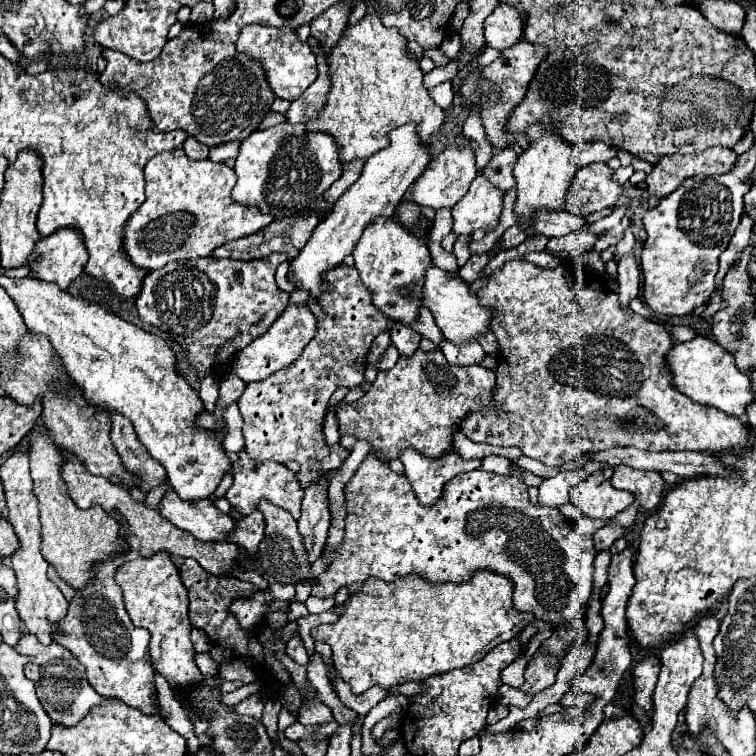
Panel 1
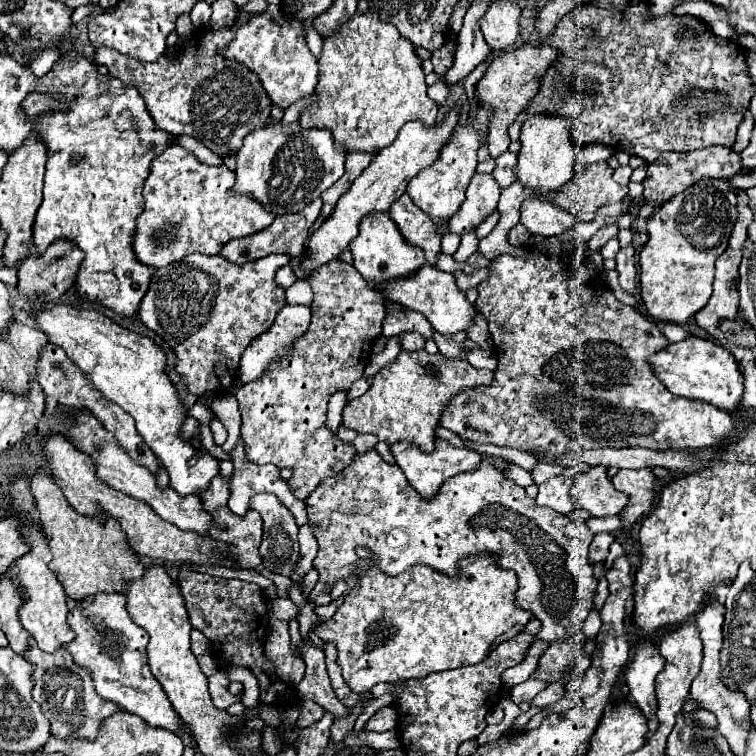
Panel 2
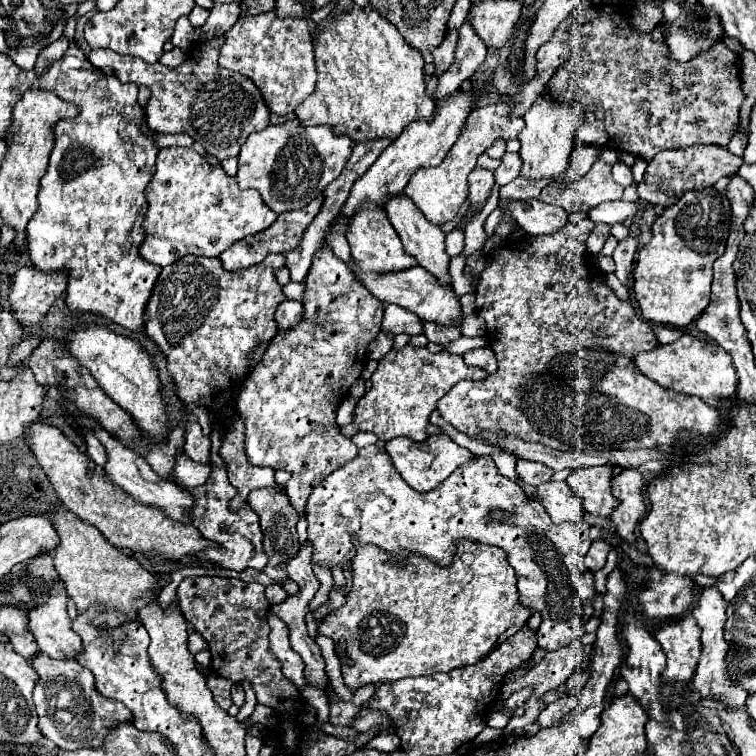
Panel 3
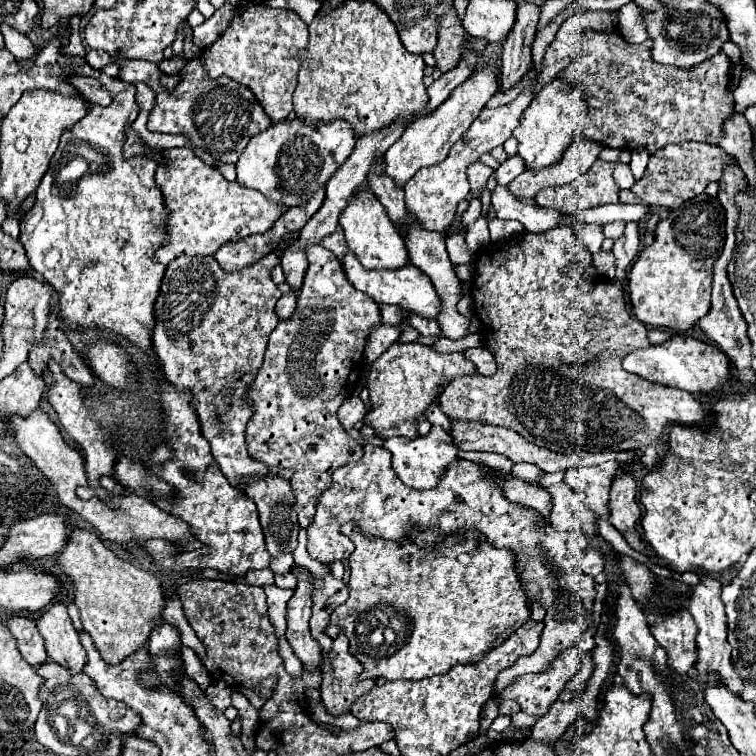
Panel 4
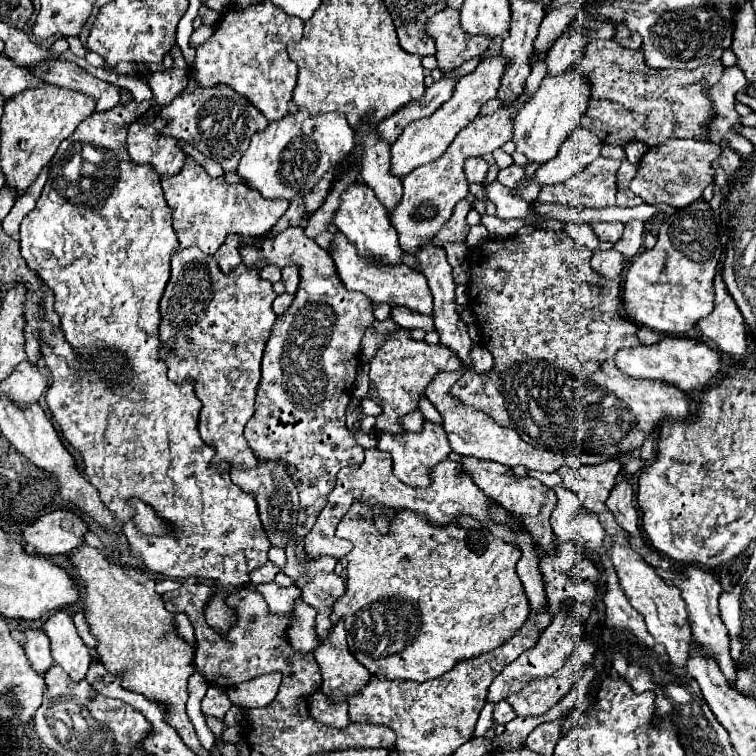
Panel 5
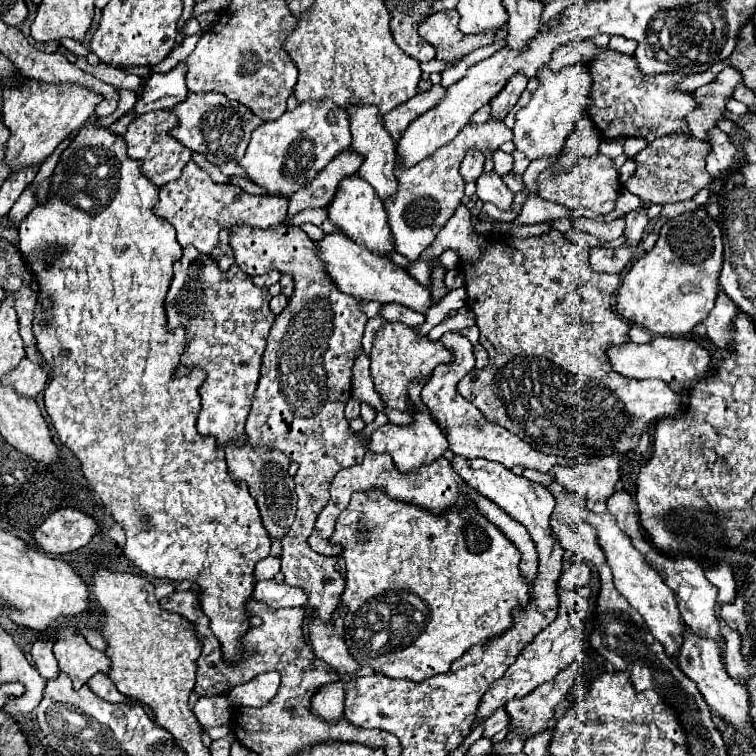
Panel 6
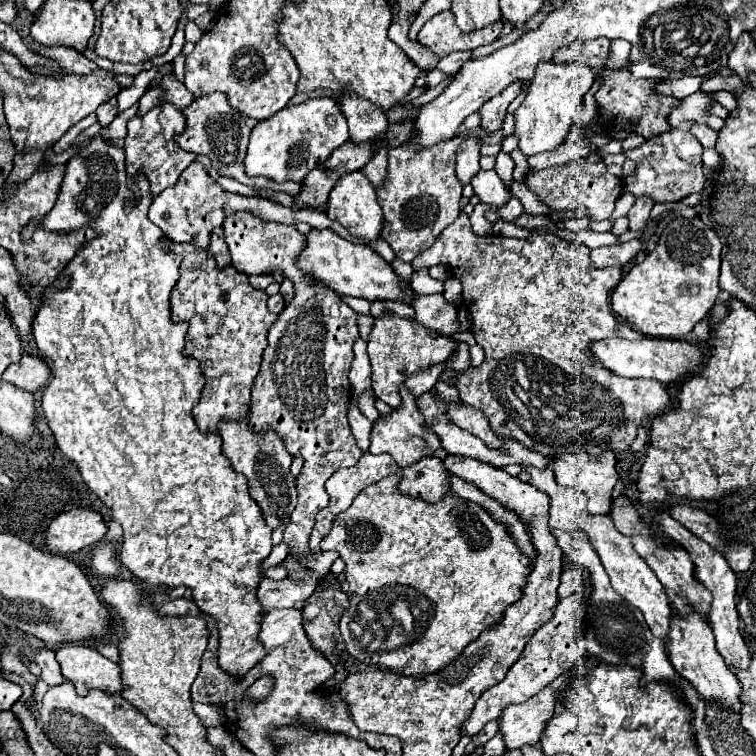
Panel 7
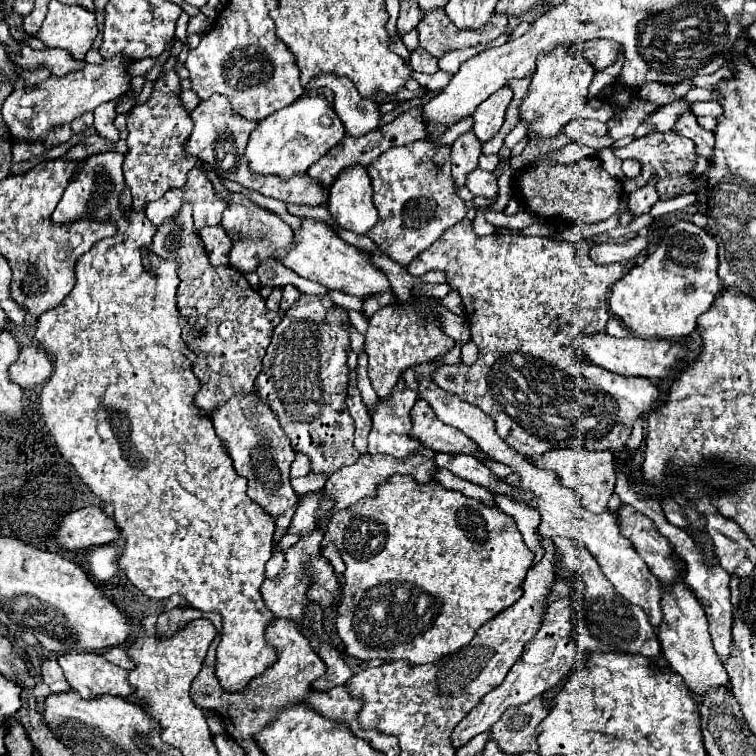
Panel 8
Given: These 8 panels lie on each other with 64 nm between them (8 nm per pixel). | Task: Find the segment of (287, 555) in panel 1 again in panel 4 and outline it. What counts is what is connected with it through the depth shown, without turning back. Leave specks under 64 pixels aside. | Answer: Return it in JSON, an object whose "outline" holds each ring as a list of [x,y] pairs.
{"outline":[[[268,474],[264,480],[256,480],[256,482],[248,482],[246,488],[246,496],[254,500],[258,512],[260,512],[260,524],[266,536],[266,550],[272,554],[272,558],[278,558],[280,554],[292,554],[294,546],[296,546],[296,538],[298,538],[298,518],[294,514],[292,508],[292,490],[290,484],[282,478],[278,478],[276,474]]]}

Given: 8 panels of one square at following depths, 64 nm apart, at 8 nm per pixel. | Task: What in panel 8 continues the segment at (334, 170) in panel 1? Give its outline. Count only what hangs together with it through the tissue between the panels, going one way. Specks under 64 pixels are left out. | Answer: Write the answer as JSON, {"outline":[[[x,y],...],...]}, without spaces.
{"outline":[[[310,96],[260,120],[246,146],[250,172],[272,174],[278,178],[294,178],[294,174],[306,172],[346,136],[346,128],[332,108],[334,106],[324,96]]]}

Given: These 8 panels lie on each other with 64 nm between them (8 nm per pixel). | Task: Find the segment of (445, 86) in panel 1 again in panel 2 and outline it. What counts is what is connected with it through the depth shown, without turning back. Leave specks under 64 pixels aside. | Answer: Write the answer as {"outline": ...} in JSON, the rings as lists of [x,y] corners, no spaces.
{"outline":[[[436,82],[432,86],[428,86],[428,96],[438,104],[444,106],[448,102],[450,96],[450,86],[446,86],[446,82]]]}

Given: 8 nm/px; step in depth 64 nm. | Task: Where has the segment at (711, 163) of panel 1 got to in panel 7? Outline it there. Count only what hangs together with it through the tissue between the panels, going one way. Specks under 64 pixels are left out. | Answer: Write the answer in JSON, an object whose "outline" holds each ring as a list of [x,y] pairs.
{"outline":[[[682,130],[664,132],[624,154],[626,158],[636,162],[636,172],[630,174],[624,182],[624,188],[634,196],[648,196],[654,198],[654,202],[674,204],[694,192],[700,192],[706,184],[706,174],[702,166],[702,144],[688,132]]]}

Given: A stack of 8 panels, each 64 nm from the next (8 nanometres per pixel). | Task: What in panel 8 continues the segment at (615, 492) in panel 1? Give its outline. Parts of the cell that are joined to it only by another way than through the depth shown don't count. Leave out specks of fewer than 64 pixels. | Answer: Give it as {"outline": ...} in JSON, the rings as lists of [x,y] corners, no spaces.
{"outline":[[[582,448],[550,450],[536,460],[536,466],[556,472],[562,486],[568,486],[568,488],[576,490],[576,494],[580,496],[580,502],[586,510],[606,512],[608,498],[614,492],[614,482],[616,482],[612,452],[608,452],[608,450],[606,452],[590,452],[590,450],[582,450]]]}

